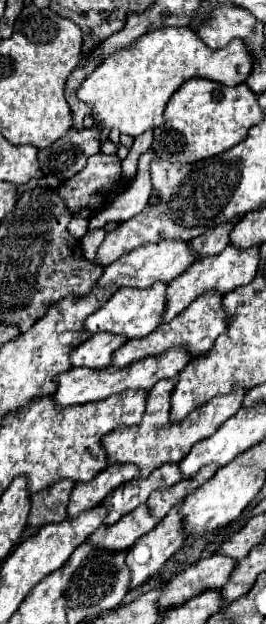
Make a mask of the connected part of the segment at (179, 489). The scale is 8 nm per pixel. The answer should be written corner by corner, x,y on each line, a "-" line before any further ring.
206,465
206,469
202,469
202,473
198,473
198,477
194,477
194,481
180,481
176,485
172,485
170,489
158,489
158,493
152,493
148,499
148,507
150,511
158,517
164,519
166,513
184,497
188,497
190,493
194,493
204,481
208,481
218,469
214,469
214,465

